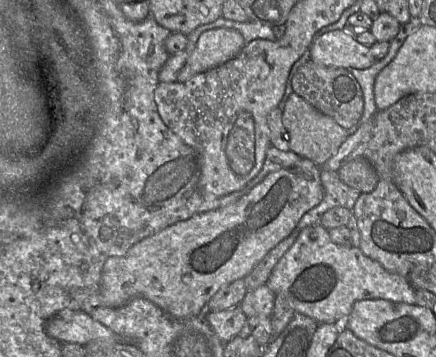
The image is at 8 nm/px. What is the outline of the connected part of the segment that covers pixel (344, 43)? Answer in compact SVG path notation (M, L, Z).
M343 30L316 37L309 54L314 62L334 68L367 69L375 63L370 47L357 42Z

